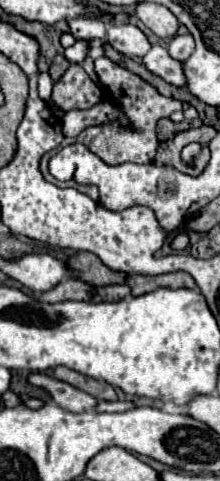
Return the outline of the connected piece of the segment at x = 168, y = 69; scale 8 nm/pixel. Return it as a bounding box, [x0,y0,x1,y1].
[143,46,187,86]

